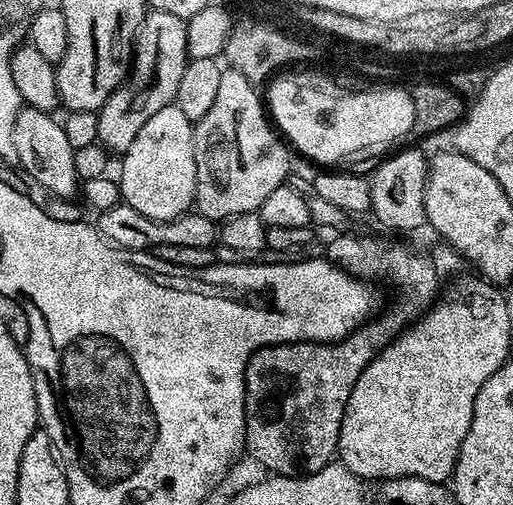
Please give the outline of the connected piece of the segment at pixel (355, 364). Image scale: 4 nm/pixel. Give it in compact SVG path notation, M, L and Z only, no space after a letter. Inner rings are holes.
M337 237L323 253L353 277L394 281L402 289L401 298L378 321L370 320L343 341L294 341L292 345L267 345L253 354L245 368L245 453L261 464L265 471L278 477L303 477L327 467L337 457L339 427L343 423L347 399L351 399L351 391L359 375L363 375L371 359L375 359L375 355L410 324L409 313L422 308L421 297L434 296L432 293L436 291L439 281L435 263L428 252L420 253L401 241L388 241L385 237Z

